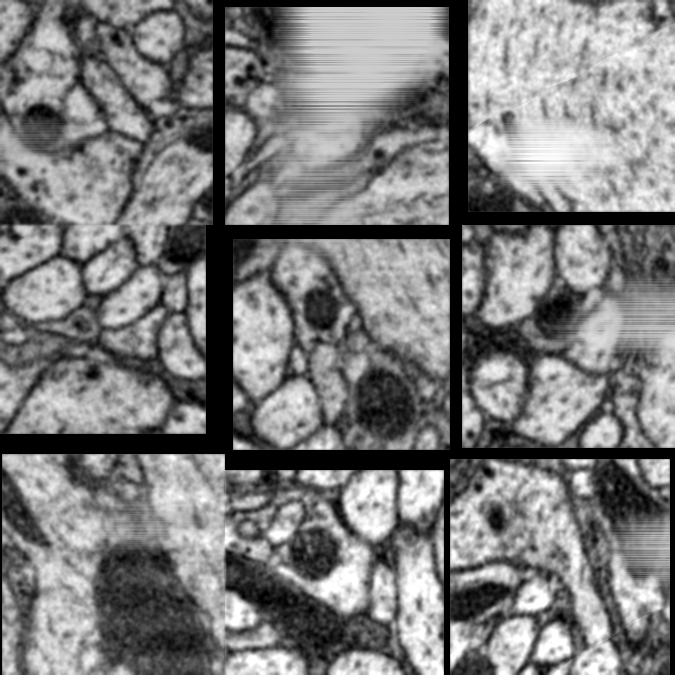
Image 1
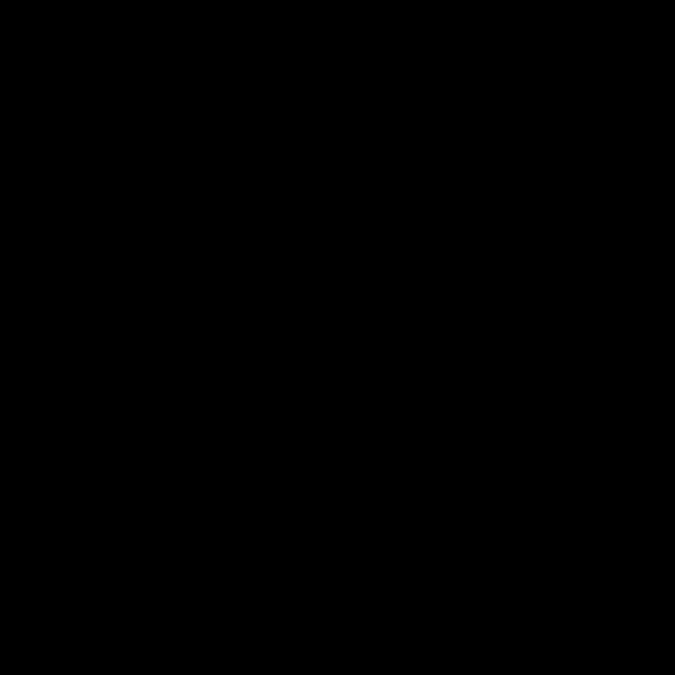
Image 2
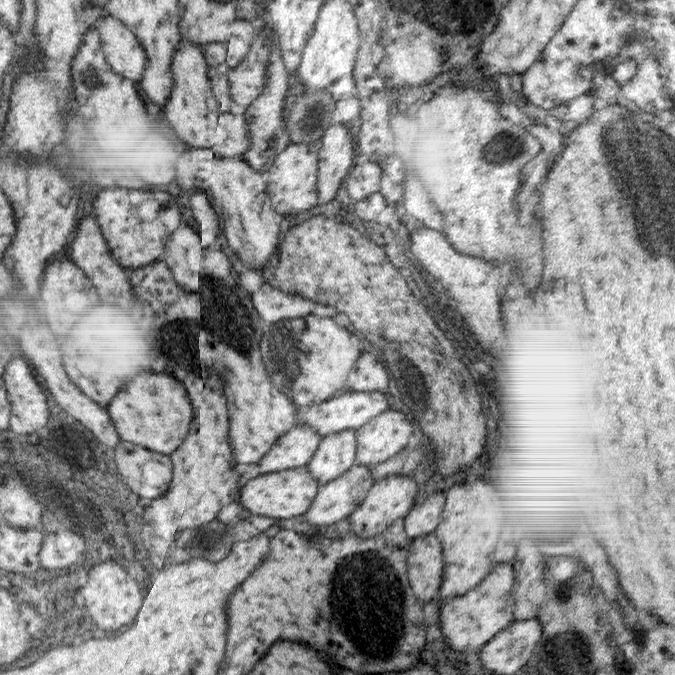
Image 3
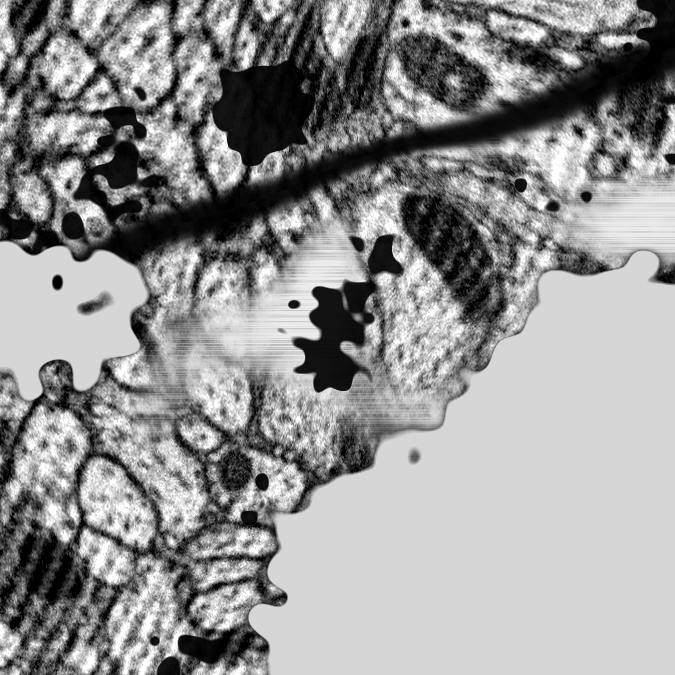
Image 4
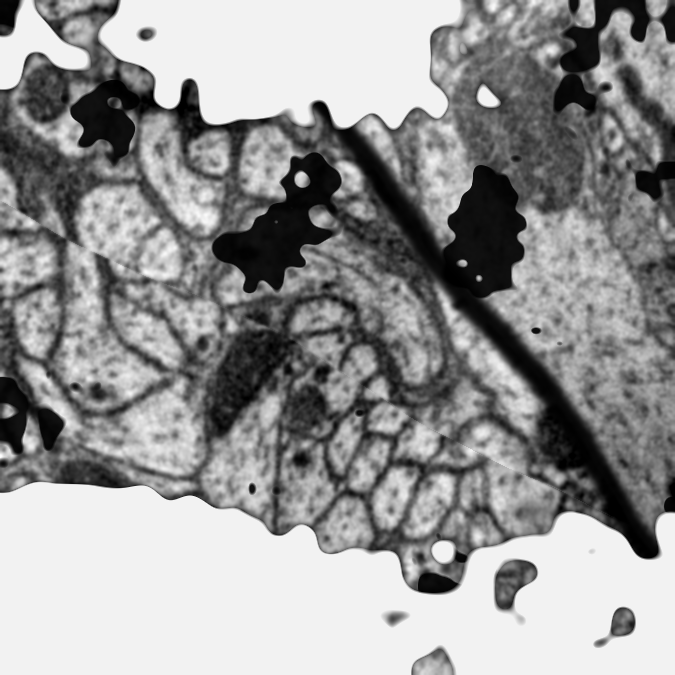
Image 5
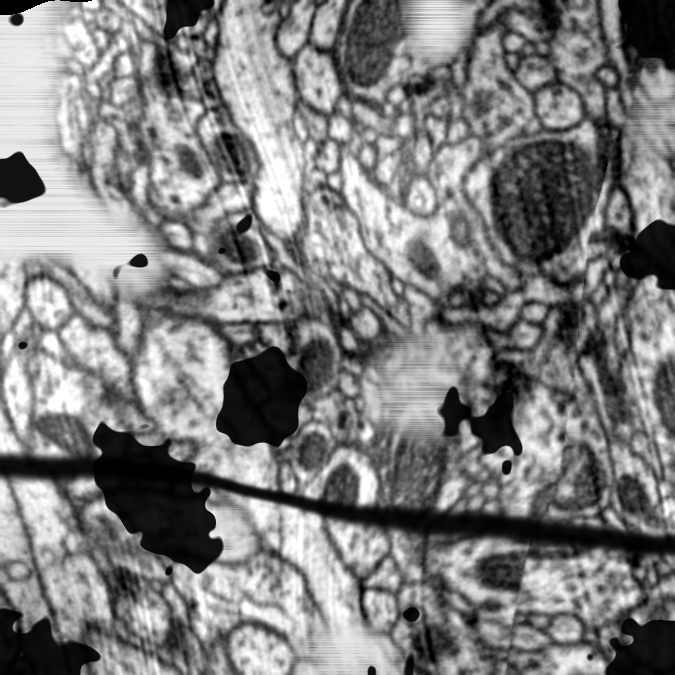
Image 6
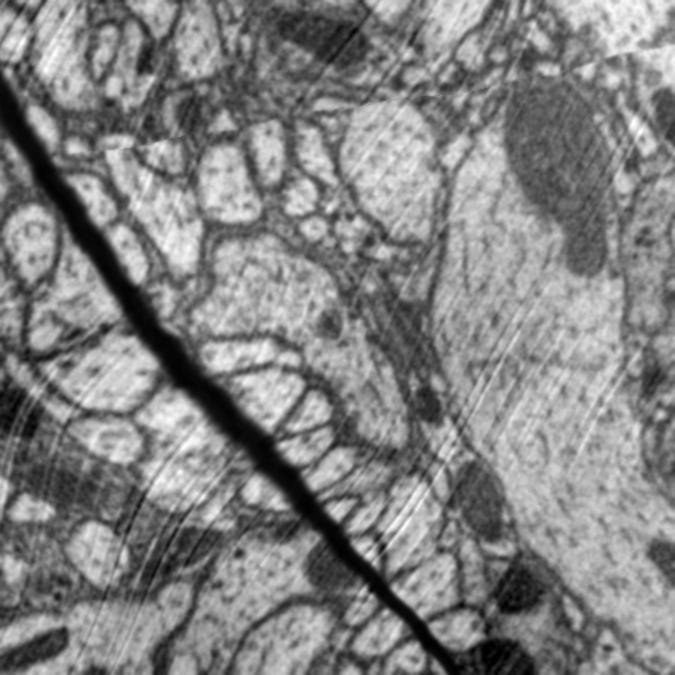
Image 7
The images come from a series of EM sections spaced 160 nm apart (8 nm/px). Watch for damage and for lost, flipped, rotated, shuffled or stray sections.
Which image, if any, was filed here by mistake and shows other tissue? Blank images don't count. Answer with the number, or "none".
6

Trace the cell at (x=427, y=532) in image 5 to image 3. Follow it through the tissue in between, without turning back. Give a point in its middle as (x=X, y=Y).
(x=387, y=500)

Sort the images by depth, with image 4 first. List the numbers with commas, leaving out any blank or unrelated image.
4, 3, 7, 5, 1

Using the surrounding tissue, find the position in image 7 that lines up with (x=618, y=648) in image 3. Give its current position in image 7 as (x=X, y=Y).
(x=560, y=670)

